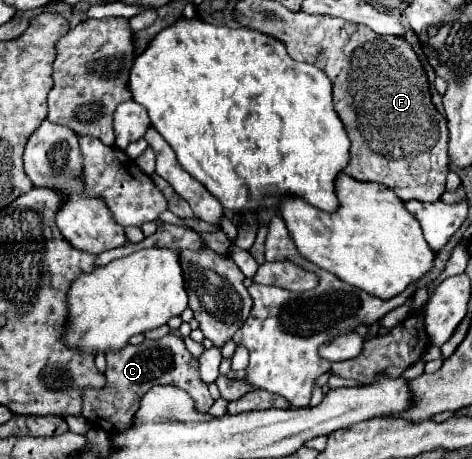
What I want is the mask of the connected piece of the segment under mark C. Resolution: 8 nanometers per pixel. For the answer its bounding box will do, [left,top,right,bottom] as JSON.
[82,334,214,434]

